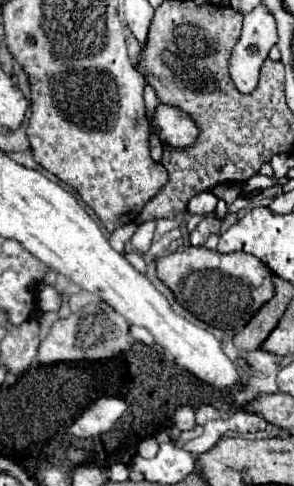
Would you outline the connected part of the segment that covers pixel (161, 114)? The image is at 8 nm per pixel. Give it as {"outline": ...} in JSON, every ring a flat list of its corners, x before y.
{"outline":[[166,104,158,106,156,124,152,126,152,130,158,134,162,144,170,144,176,148,192,146,198,136,198,128,194,120,186,116,182,110]]}

